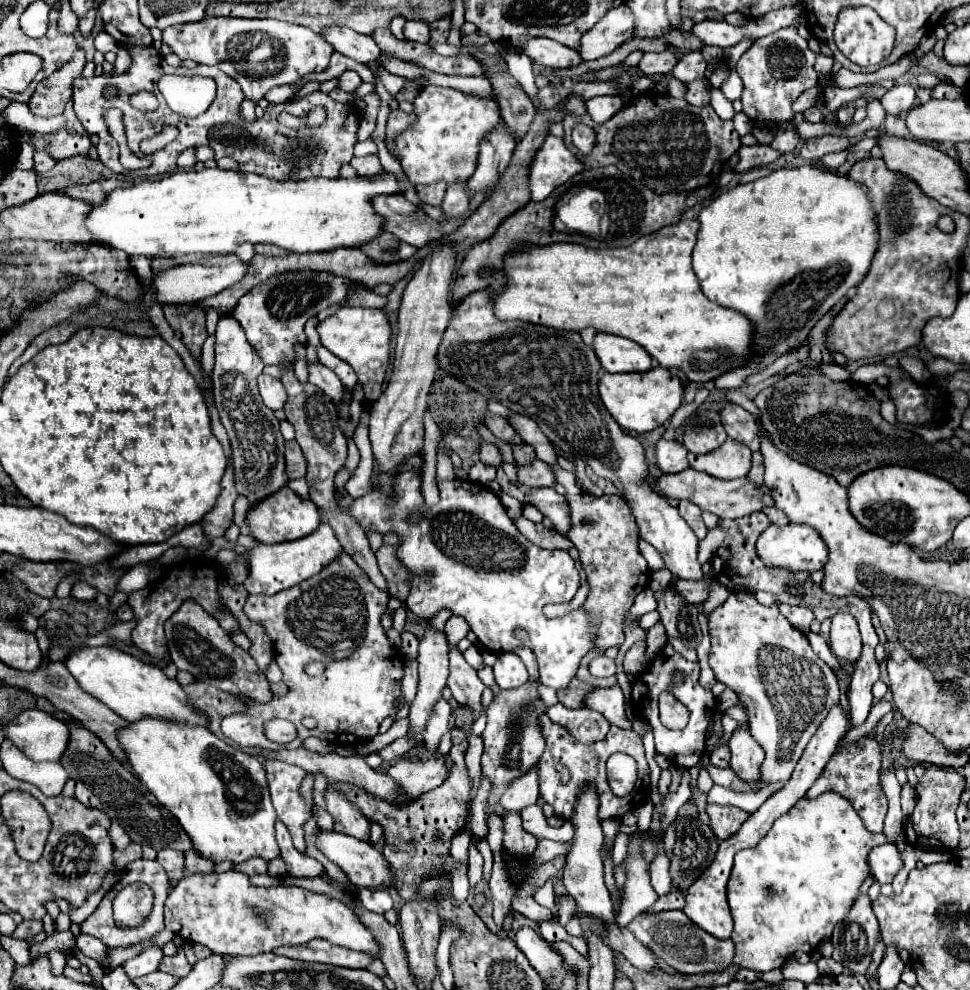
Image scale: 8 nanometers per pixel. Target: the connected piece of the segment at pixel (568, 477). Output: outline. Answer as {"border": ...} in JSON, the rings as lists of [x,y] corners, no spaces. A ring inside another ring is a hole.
{"border":[[[559,468],[557,482],[565,486],[567,500],[571,506],[571,534],[567,538],[579,550],[581,566],[587,574],[589,596],[583,604],[587,614],[593,618],[593,652],[603,652],[611,646],[621,646],[623,636],[623,618],[625,612],[633,606],[635,596],[647,586],[649,568],[647,560],[637,548],[637,520],[623,496],[591,496],[577,486],[573,472]]]}

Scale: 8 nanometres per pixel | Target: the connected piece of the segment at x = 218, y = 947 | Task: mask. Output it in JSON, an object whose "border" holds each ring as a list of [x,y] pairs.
{"border":[[[161,850],[157,862],[165,868],[169,880],[177,880],[165,900],[165,930],[187,942],[207,946],[215,954],[259,954],[279,946],[307,944],[313,938],[327,938],[333,944],[351,950],[379,954],[379,946],[357,916],[327,894],[311,892],[301,886],[253,886],[249,876],[239,870],[221,874],[185,874],[185,856],[177,850]]]}

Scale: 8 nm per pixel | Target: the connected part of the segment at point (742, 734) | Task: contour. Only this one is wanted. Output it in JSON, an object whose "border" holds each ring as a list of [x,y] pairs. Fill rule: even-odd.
{"border":[[[739,724],[729,740],[731,748],[731,770],[739,774],[739,778],[755,782],[759,778],[759,766],[763,762],[763,748],[755,742],[747,724]]]}

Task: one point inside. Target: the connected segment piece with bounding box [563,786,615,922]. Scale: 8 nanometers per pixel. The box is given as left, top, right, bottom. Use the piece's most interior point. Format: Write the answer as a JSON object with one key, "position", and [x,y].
{"position":[583,876]}

